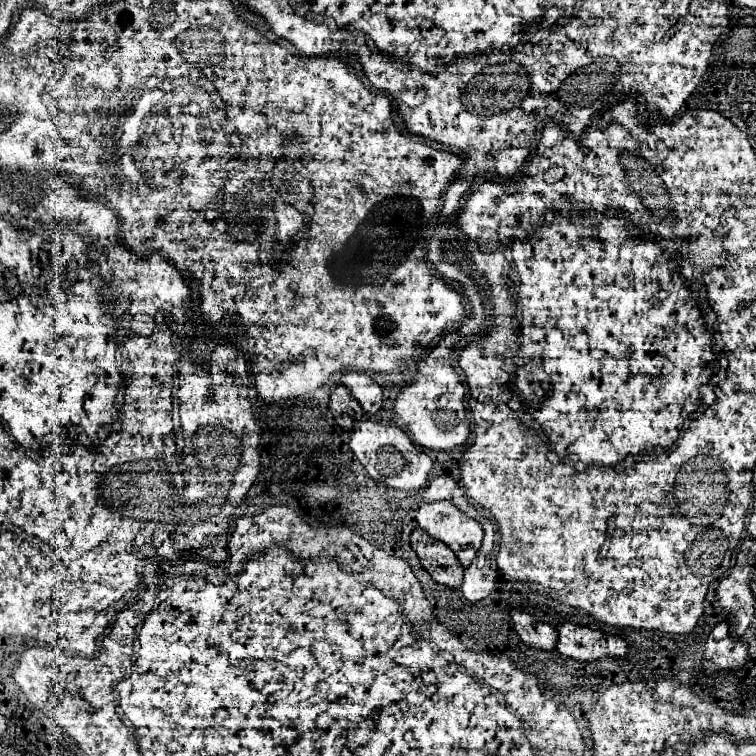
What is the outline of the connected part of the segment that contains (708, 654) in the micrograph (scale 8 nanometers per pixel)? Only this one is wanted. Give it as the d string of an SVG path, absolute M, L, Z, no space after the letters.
M718 623L706 641L704 671L708 675L722 669L734 669L748 661L748 645L734 641L728 631L728 623Z

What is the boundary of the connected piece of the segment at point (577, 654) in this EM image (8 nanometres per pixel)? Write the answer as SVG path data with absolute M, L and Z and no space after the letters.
M560 623L556 649L578 661L594 661L600 657L624 657L628 653L628 643L616 635L604 635L590 627Z

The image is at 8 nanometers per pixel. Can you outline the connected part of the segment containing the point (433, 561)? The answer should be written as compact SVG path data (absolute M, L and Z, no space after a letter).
M418 529L412 531L410 545L416 551L422 567L432 575L436 583L458 589L460 571L464 571L464 567L456 559L454 551L448 549L448 545L428 537L426 533L420 533Z

